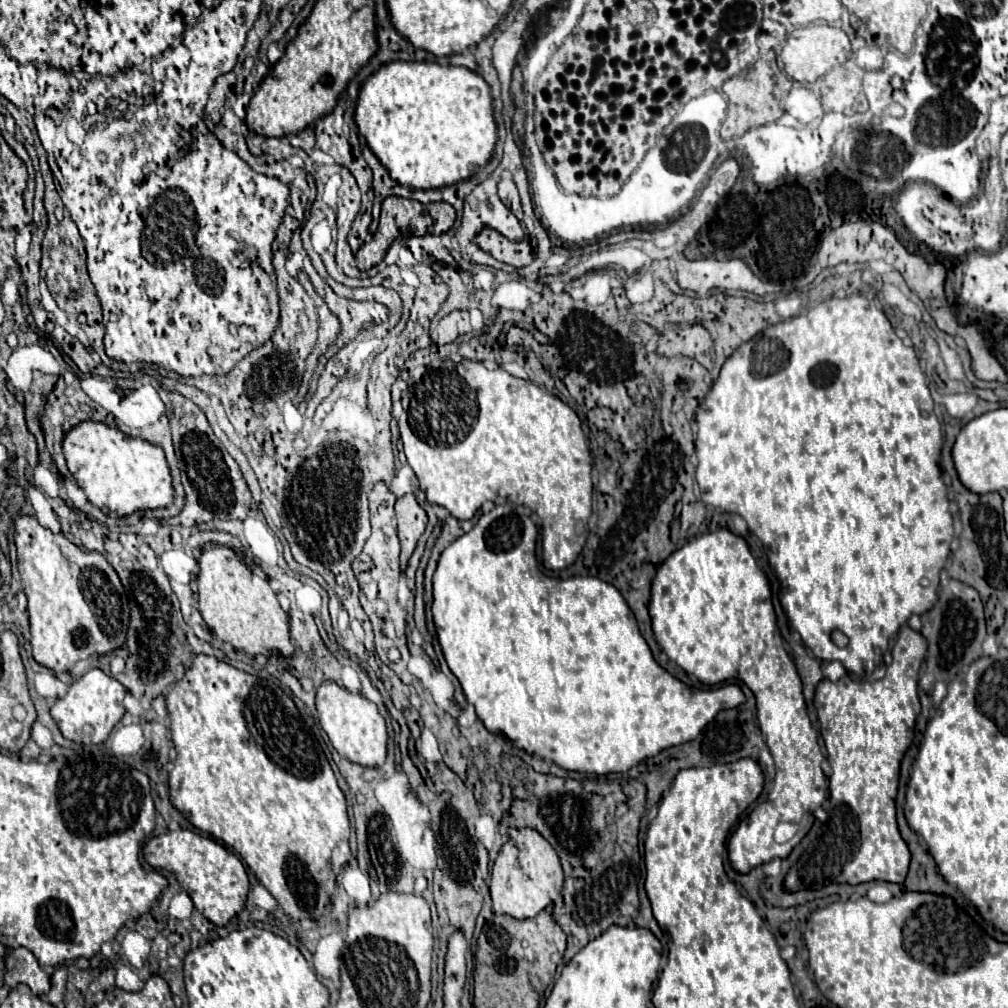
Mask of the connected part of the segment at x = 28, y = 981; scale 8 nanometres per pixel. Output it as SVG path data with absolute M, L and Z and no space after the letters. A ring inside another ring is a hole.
M18 947L9 953L6 958L4 971L4 985L14 989L18 983L24 983L32 989L34 995L44 995L50 989L48 975L40 969L34 955L25 947Z

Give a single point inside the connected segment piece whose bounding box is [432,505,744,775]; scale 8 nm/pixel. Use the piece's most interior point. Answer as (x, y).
(559, 667)

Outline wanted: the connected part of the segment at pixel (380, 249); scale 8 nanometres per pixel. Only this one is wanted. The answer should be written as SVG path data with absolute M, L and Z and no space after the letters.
M380 237L380 244L374 240L363 244L355 256L357 267L362 271L366 271L377 265L383 260L389 246L389 242L383 237Z

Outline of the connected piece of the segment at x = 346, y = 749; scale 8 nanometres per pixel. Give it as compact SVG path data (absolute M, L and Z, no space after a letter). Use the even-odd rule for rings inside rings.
M324 681L316 691L316 709L318 721L326 735L330 737L332 747L352 763L364 767L380 767L386 759L386 721L378 713L378 707L360 693L350 693L348 689L336 685L334 681Z

